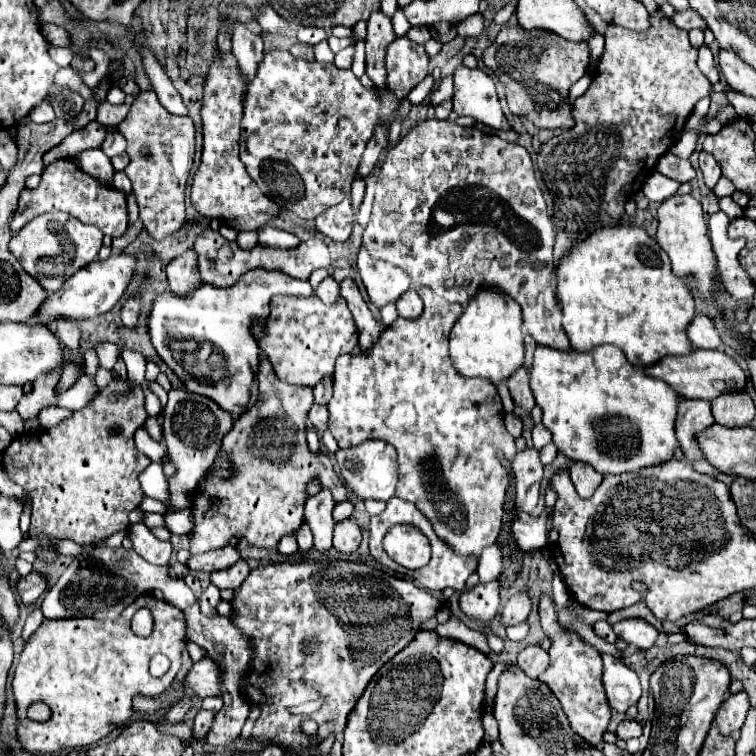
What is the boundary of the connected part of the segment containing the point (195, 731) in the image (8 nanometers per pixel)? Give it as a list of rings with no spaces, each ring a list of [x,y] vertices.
[[[200,710],[198,712],[198,716],[196,716],[196,720],[194,720],[194,728],[192,728],[192,736],[196,738],[196,740],[204,740],[206,738],[206,734],[208,734],[208,730],[210,730],[210,726],[212,726],[212,722],[214,722],[214,712],[210,712],[210,710]]]

